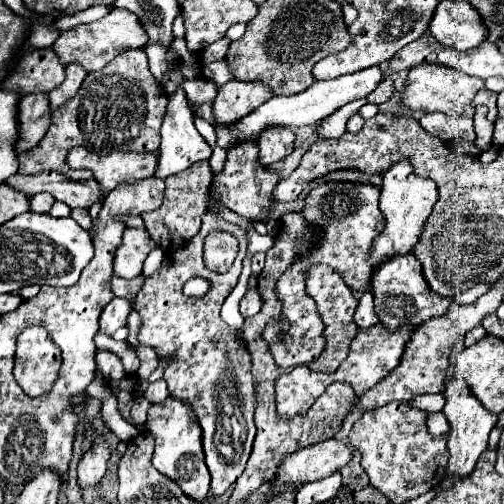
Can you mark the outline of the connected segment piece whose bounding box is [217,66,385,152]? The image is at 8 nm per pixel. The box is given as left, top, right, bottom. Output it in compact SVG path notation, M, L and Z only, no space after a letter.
M373 66L373 68L365 68L361 72L345 74L341 78L315 82L313 86L309 86L309 90L295 94L295 96L273 96L271 100L267 100L263 106L259 106L245 118L241 118L225 128L217 128L217 146L221 146L227 152L227 150L231 150L231 146L239 146L243 142L257 142L259 136L265 132L265 128L273 128L273 126L291 128L291 126L309 126L313 122L319 122L319 120L331 116L341 106L345 106L353 100L365 98L369 92L375 90L375 86L383 78L385 78L383 70L379 66Z

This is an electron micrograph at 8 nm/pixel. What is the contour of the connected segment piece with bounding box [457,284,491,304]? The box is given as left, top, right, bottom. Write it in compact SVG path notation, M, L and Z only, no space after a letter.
M477 284L477 286L461 292L461 294L457 296L457 300L459 300L461 304L471 304L471 302L475 302L481 294L485 294L485 292L489 290L489 286L491 286L491 284Z

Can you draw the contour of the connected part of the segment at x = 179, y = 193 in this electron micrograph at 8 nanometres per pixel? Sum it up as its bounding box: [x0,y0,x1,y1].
[141,160,213,254]

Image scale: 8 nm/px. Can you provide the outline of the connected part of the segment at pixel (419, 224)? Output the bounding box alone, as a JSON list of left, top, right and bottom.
[369,160,437,266]

